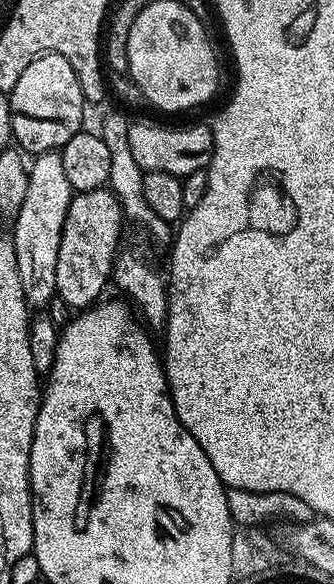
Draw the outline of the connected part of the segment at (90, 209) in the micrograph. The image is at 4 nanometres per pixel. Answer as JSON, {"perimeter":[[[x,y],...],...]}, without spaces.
{"perimeter":[[[109,187],[75,193],[70,200],[64,231],[60,235],[60,255],[56,255],[55,294],[71,311],[90,308],[103,296],[112,281],[114,262],[119,256],[124,216],[118,196]]]}

